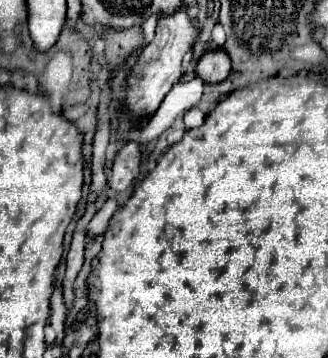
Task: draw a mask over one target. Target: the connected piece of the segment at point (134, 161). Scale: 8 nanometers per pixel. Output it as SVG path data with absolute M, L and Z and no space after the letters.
M130 141L114 157L114 165L112 165L112 175L108 179L108 187L112 187L118 193L130 189L134 185L138 173L140 173L140 165L142 165L140 147L138 147L138 143Z

